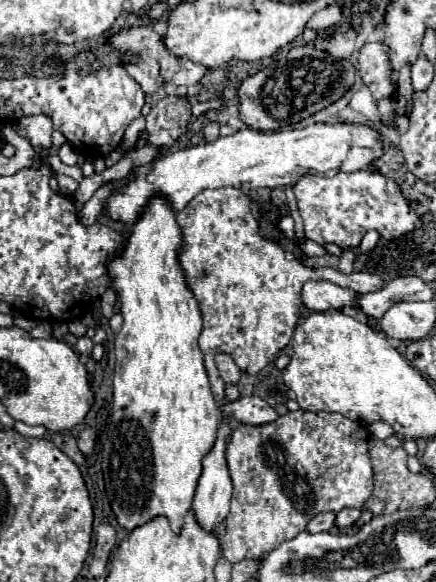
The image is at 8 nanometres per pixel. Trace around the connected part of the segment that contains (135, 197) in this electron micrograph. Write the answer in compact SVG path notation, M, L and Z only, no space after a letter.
M310 124L306 128L285 126L275 131L244 128L234 136L158 156L150 174L146 178L132 178L128 184L120 184L106 200L106 208L112 220L134 224L140 212L146 208L148 200L156 194L168 196L174 210L178 212L206 188L284 188L294 186L304 174L336 176L338 172L372 168L372 164L382 154L384 148L380 132L366 124Z

